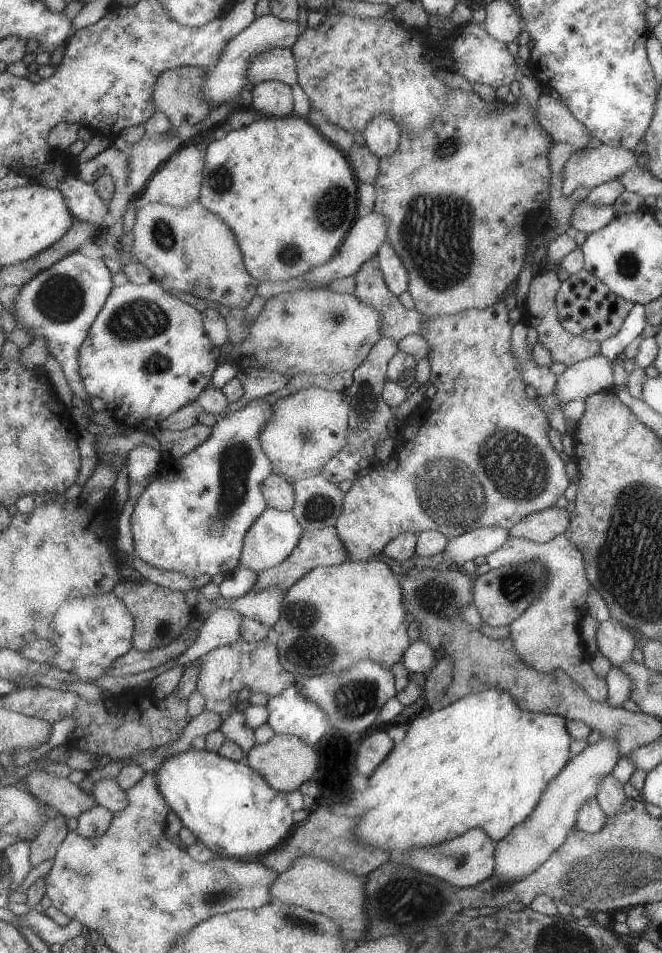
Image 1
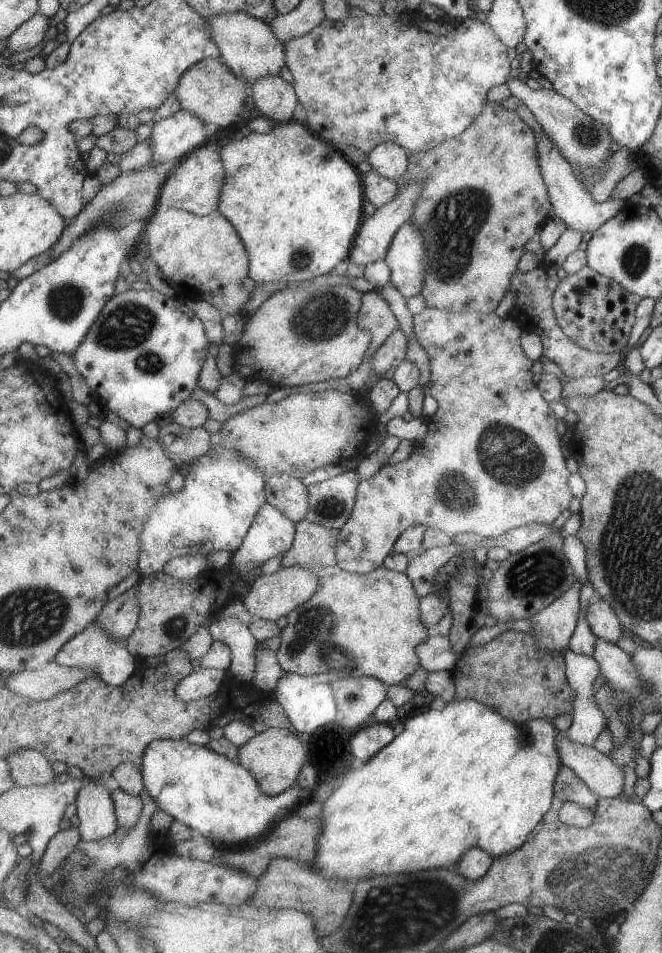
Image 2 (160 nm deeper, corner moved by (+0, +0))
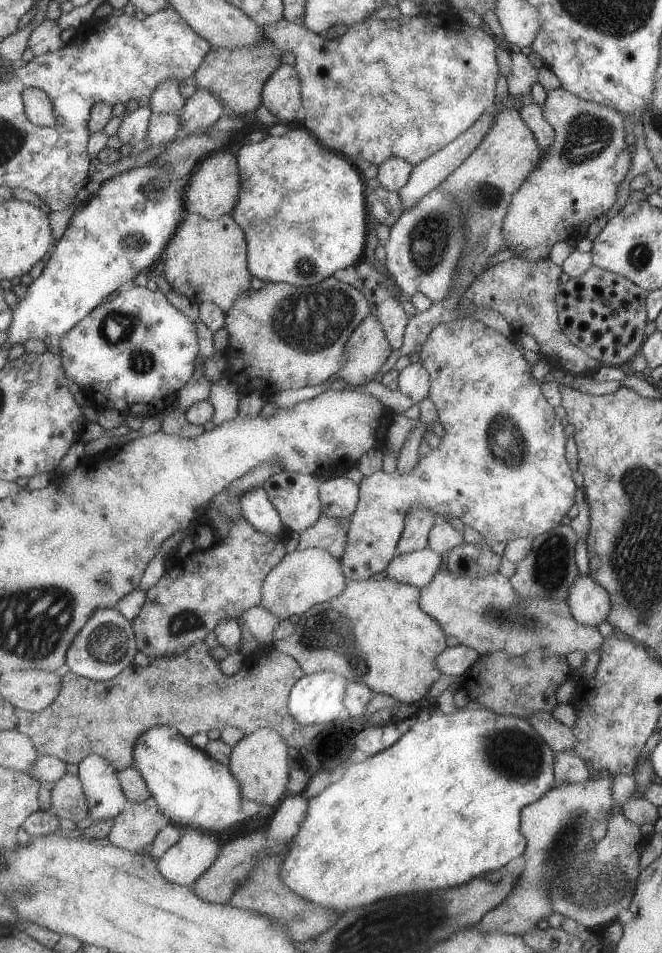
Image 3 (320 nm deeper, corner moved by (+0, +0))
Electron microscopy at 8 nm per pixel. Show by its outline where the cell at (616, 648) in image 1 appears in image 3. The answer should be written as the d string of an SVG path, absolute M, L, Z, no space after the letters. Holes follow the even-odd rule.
M584 574L576 576L567 591L566 602L575 620L594 627L606 620L610 609L609 593Z

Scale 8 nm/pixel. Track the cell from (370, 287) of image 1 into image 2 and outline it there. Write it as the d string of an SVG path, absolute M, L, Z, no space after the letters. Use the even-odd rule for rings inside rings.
M376 291L364 293L364 303L358 321L363 330L372 333L367 359L375 355L393 332L399 329L399 320L393 314L389 302L381 298L381 294L377 294Z

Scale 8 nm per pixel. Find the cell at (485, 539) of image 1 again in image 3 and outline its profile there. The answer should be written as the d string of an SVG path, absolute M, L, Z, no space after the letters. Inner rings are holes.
M429 546L414 553L396 556L386 568L387 577L393 580L418 586L427 586L445 565L445 556L435 552Z

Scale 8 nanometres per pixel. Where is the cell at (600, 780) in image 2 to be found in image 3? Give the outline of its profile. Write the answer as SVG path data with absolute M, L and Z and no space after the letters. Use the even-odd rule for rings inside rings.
M535 711L525 720L540 733L554 754L574 748L575 737L571 729L561 724L551 712Z

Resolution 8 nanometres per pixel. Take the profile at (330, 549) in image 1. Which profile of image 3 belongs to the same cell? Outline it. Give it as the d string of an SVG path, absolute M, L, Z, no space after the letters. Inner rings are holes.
M323 514L317 524L299 534L297 549L317 547L328 550L335 558L340 559L348 546L348 532L351 525L351 519L330 517Z

